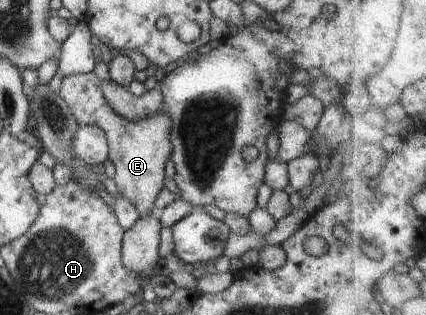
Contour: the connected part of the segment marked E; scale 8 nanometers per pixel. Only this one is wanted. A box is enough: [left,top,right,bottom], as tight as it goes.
[60,74,171,218]

